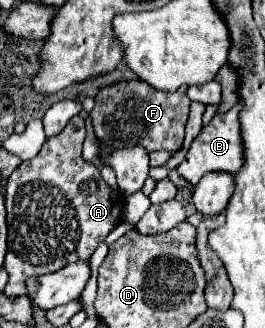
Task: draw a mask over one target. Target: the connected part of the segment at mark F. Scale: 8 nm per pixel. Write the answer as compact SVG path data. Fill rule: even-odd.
M123 80L113 86L103 88L95 96L95 108L91 110L95 136L107 146L133 146L141 144L149 152L167 150L177 152L183 144L185 122L189 114L187 88L181 86L175 92L163 92L153 86L147 86L143 80Z

